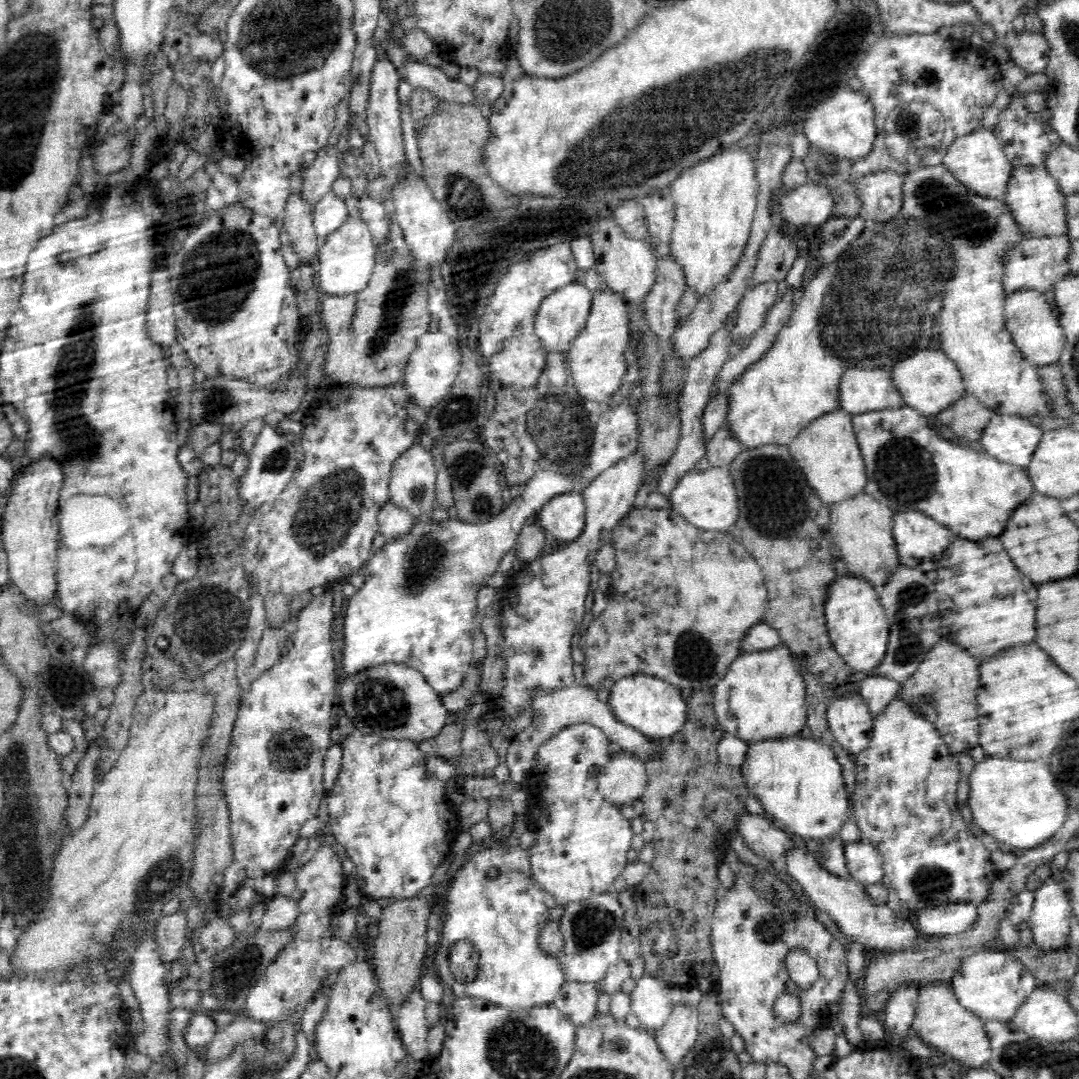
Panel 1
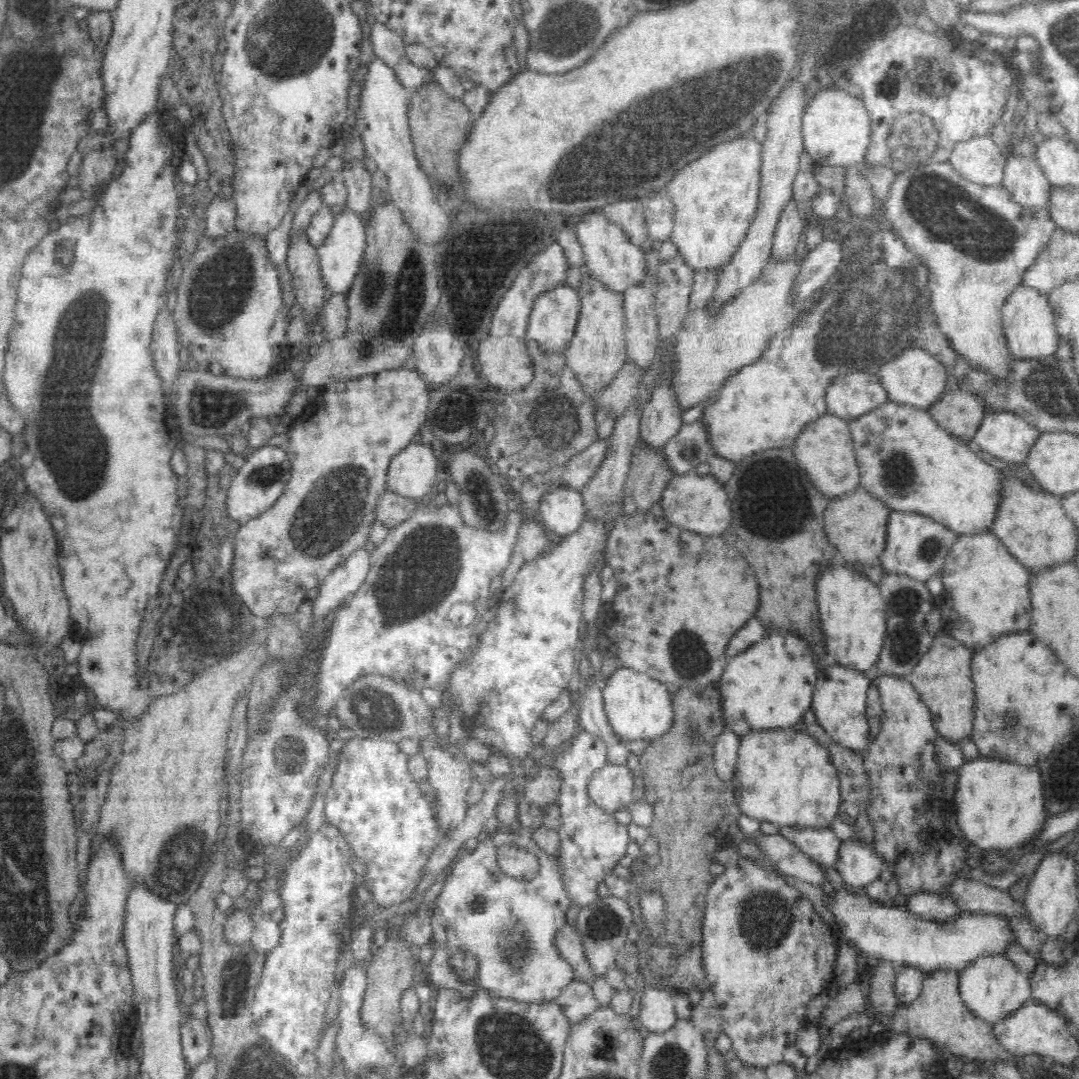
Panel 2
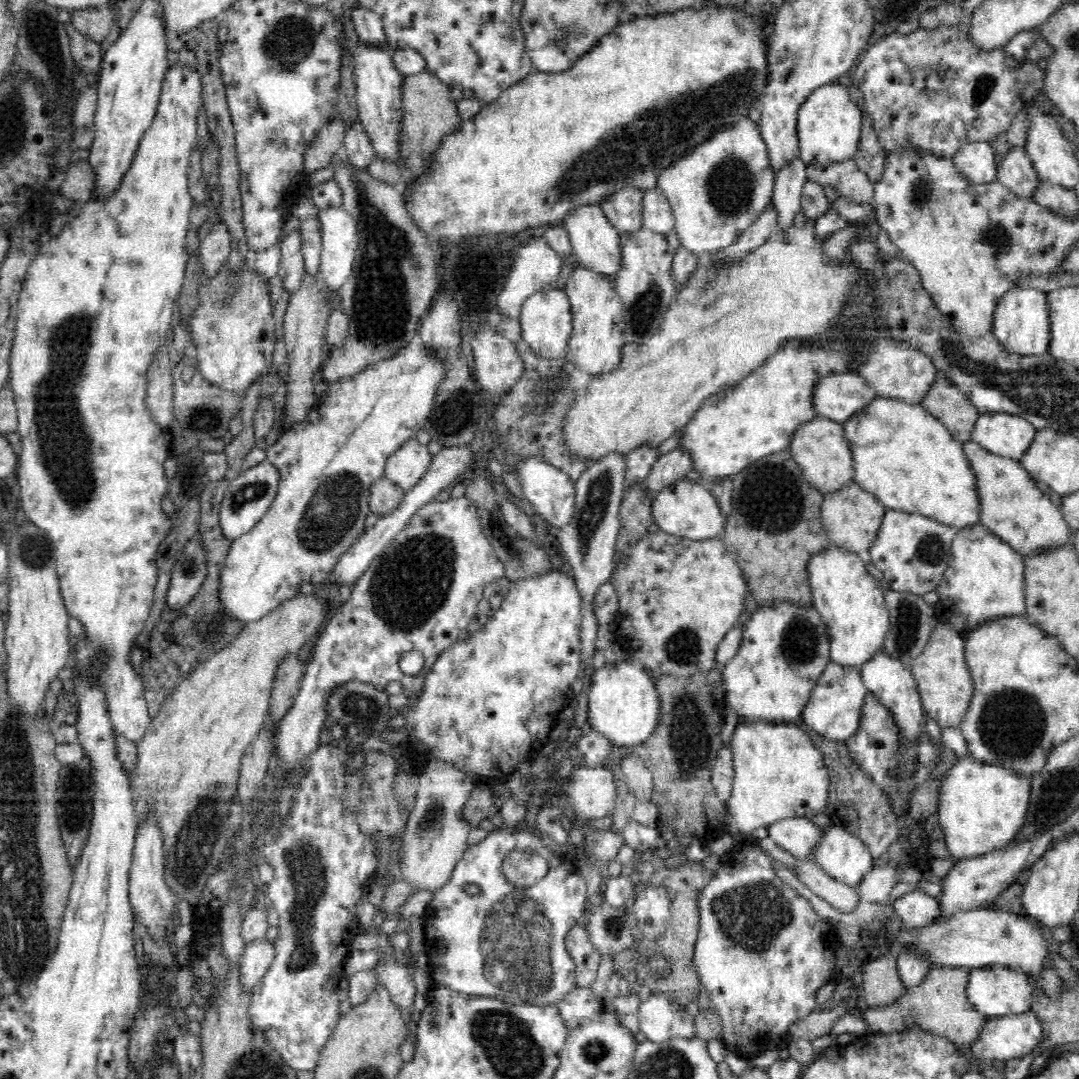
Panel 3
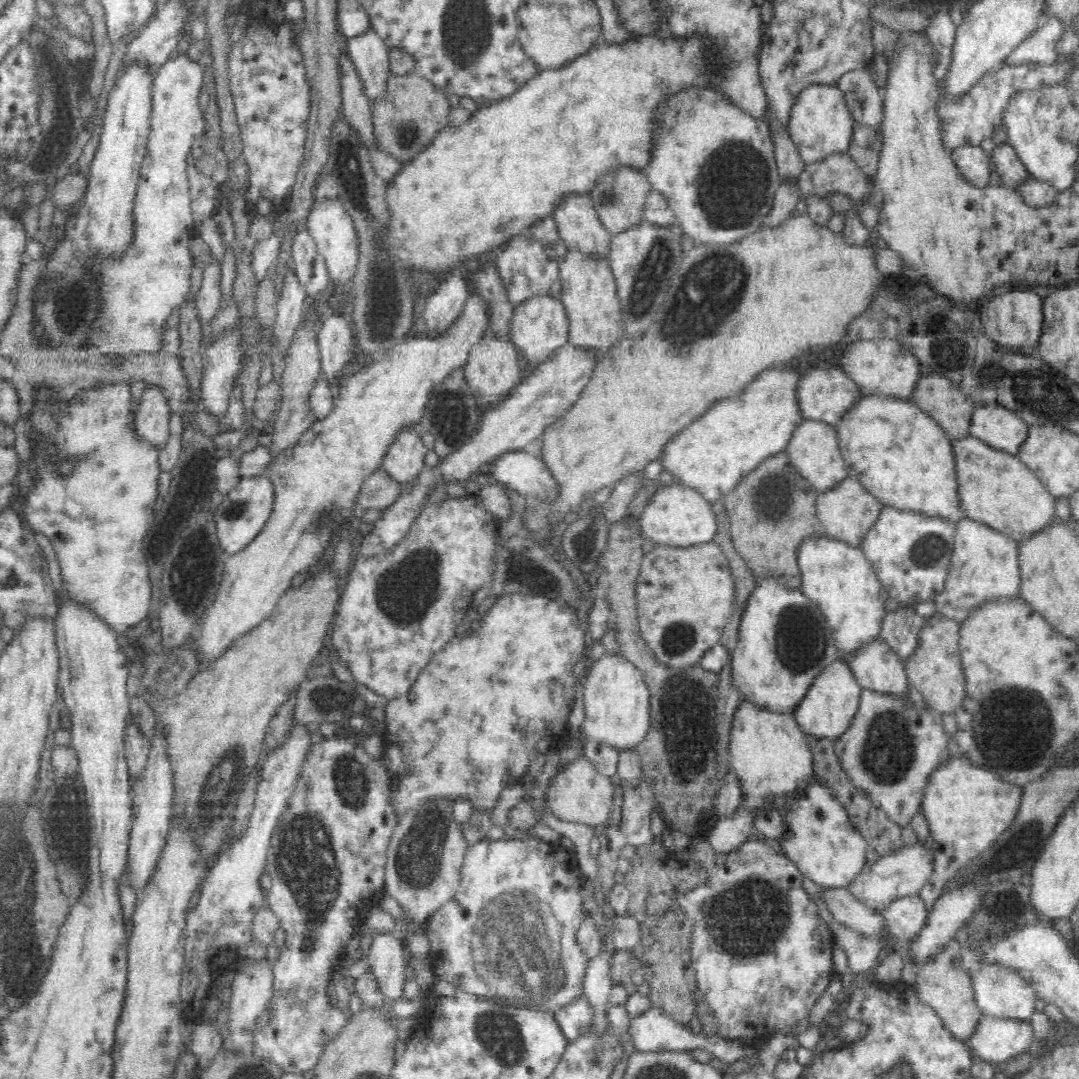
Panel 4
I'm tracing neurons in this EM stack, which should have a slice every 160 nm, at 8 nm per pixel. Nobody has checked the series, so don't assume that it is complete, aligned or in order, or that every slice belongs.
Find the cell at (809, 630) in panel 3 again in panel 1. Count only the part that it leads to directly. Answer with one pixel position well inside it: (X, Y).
(762, 696)

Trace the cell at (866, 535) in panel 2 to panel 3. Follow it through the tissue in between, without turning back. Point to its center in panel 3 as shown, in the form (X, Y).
(852, 518)

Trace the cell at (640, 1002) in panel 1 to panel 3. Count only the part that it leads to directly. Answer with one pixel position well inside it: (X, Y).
(660, 1019)

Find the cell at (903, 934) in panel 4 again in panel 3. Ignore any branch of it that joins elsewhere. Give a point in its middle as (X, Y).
(917, 909)

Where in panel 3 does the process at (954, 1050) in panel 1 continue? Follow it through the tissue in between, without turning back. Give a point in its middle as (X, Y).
(939, 1005)

